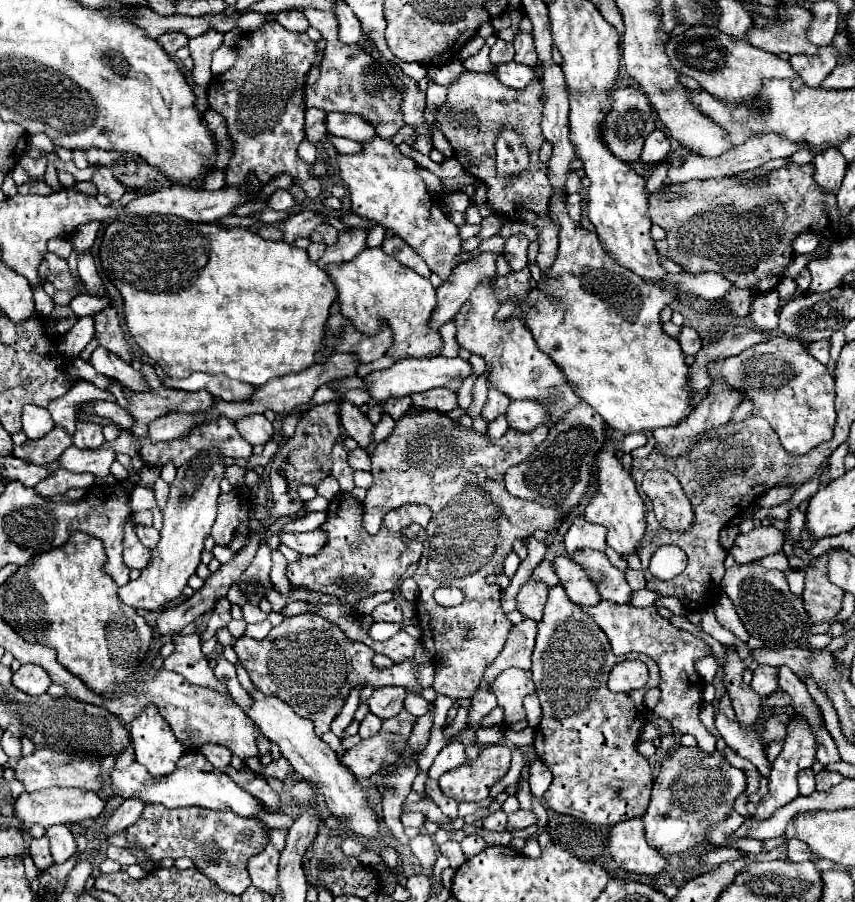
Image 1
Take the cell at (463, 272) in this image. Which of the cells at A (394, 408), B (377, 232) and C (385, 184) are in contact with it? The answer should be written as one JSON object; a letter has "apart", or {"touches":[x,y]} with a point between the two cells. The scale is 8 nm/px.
{"A":"apart","B":"apart","C":{"touches":[452,272]}}

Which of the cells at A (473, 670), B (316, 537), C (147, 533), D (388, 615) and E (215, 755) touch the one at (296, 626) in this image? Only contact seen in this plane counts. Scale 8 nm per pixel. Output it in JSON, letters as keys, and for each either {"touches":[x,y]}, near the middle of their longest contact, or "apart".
{"A":{"touches":[428,651]},"B":"apart","C":"apart","D":"apart","E":"apart"}

